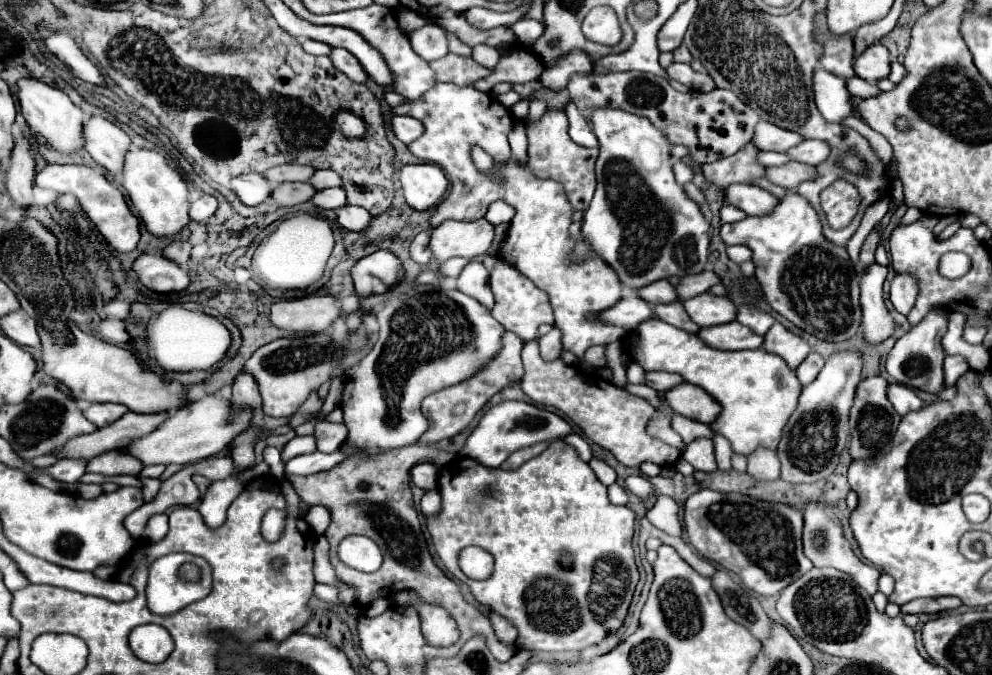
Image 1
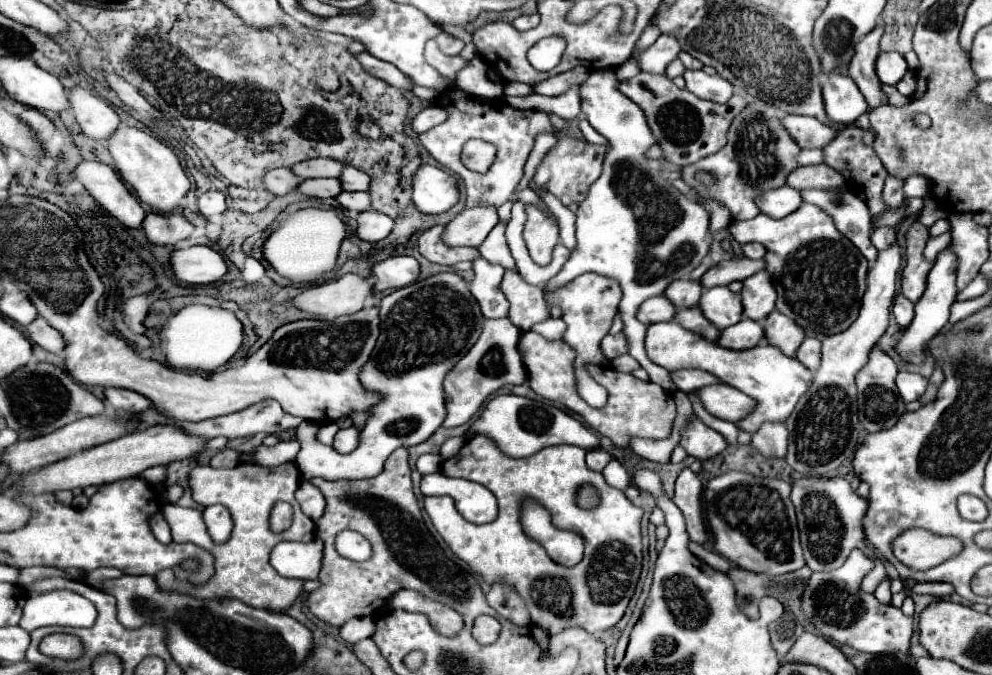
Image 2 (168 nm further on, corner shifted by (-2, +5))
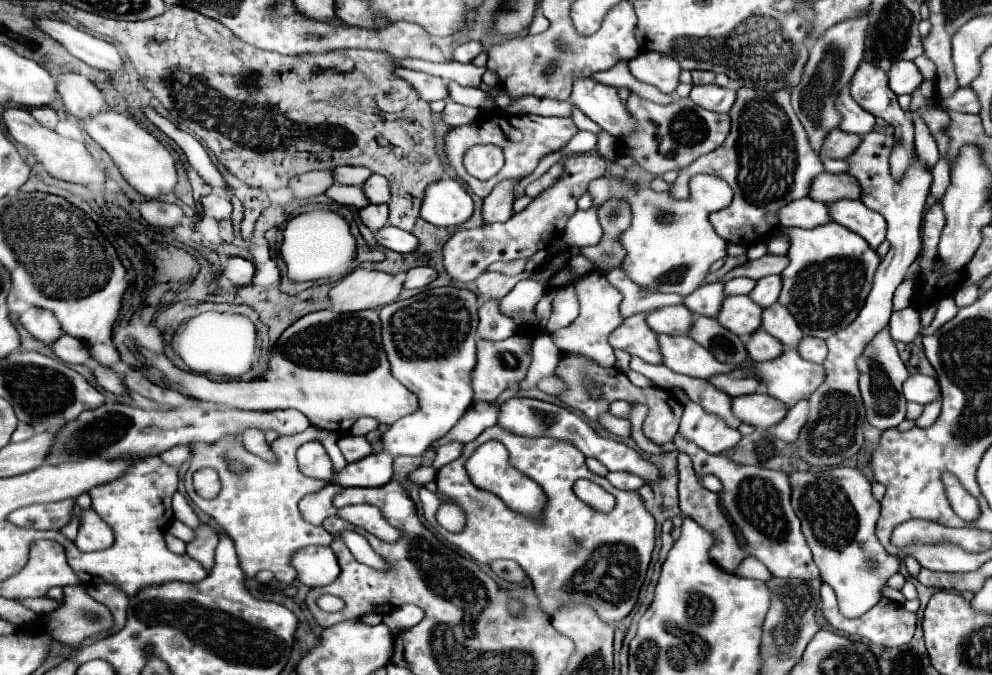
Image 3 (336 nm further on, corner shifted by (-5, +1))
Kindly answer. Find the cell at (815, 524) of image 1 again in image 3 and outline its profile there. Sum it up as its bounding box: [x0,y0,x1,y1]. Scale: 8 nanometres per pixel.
[790,467,902,619]

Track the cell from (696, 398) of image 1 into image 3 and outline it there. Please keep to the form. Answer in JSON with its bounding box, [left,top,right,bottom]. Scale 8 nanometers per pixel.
[732,393,788,427]

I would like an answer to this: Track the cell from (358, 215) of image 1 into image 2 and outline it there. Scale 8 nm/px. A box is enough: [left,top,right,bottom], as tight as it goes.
[355,209,393,243]

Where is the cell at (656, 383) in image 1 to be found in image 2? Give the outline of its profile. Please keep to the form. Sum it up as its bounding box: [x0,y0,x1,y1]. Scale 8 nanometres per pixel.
[671,369,719,393]

